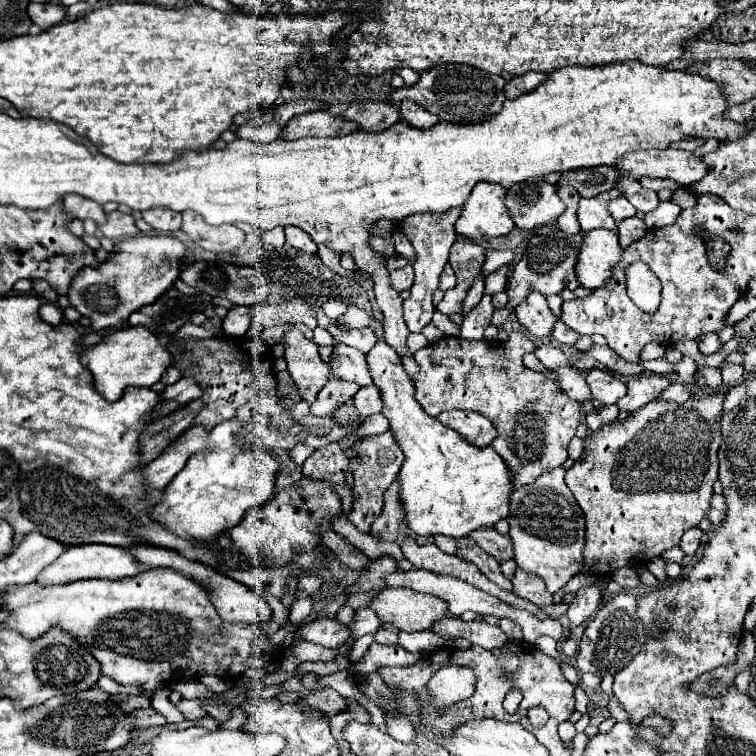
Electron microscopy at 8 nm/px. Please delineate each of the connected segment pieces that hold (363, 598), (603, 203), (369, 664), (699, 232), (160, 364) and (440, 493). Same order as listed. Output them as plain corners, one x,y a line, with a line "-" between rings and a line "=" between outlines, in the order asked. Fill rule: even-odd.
364,592
364,594
352,594
352,596
348,596
348,600
346,600
346,604
348,606
352,606
354,610
360,610
360,608
364,608
372,598
376,596
376,592
=
613,188
594,198
582,198
582,204
578,206
578,222
580,222
582,230
606,228
606,230
618,232
618,226
608,212
608,202
622,195
619,190
=
374,642
364,654
364,658
350,666
350,672
366,676
370,672
376,672
382,666
410,666
420,658
418,654
408,654
408,656
404,654
406,652
402,646
386,646
386,644
=
696,226
696,236
704,238
704,242
706,242
706,254
708,254
710,266
714,266
716,270
724,270
726,258
730,254
730,244
720,236
708,234
702,226
=
126,326
106,334
98,344
88,346
82,352
82,364
92,372
96,390
110,402
122,398
130,386
152,386
160,382
162,374
172,364
172,356
166,346
144,326
=
378,340
376,346
366,354
368,370
382,394
382,414
390,422
390,432
394,434
396,444
404,452
404,462
398,472
400,482
400,502
404,506
406,524
408,528
418,536
434,536
434,534
446,534
454,538
462,538
470,534
472,530
478,530
482,526
494,526
500,518
508,516
508,496
512,492
512,474
506,470
504,460
488,448
474,448
466,440
462,440
460,434
440,424
436,418
422,412
422,406
414,398
414,382
406,374
400,356
394,348
390,348
384,340

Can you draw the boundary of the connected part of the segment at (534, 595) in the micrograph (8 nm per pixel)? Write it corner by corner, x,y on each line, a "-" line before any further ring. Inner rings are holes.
518,568
512,578
512,584
516,596
534,602
538,608
546,608
552,604
552,594
546,590
546,584
536,574
528,574

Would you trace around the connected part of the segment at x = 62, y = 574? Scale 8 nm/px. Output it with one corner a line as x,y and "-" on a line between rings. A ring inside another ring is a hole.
70,546
58,560
54,560
46,570
42,570
36,578
42,586
54,584
68,584
74,580
88,580
88,578
108,578
108,580
122,580
132,578
144,570
126,550
114,546

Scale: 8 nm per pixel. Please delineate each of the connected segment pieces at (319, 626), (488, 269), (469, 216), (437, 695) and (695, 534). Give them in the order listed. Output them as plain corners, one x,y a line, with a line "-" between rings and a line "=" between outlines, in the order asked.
318,618
298,626
298,638
326,648
338,648
350,638
350,630
332,618
=
488,250
488,252
486,252
486,262
484,262
480,274
482,274
482,276
488,276
488,274
492,274
494,270
498,270
500,266
510,264
512,258
514,258
512,250
=
476,184
454,224
456,234
478,244
498,236
508,236
514,222
504,208
504,196
506,190
500,184
=
444,666
430,678
426,690
432,696
430,704
442,712
446,706
470,698
474,694
474,684
476,678
472,670
460,666
=
698,526
686,530
686,534
682,534
682,540
680,540
680,548
684,550
684,554
692,556
700,546
700,538
702,538
702,530

